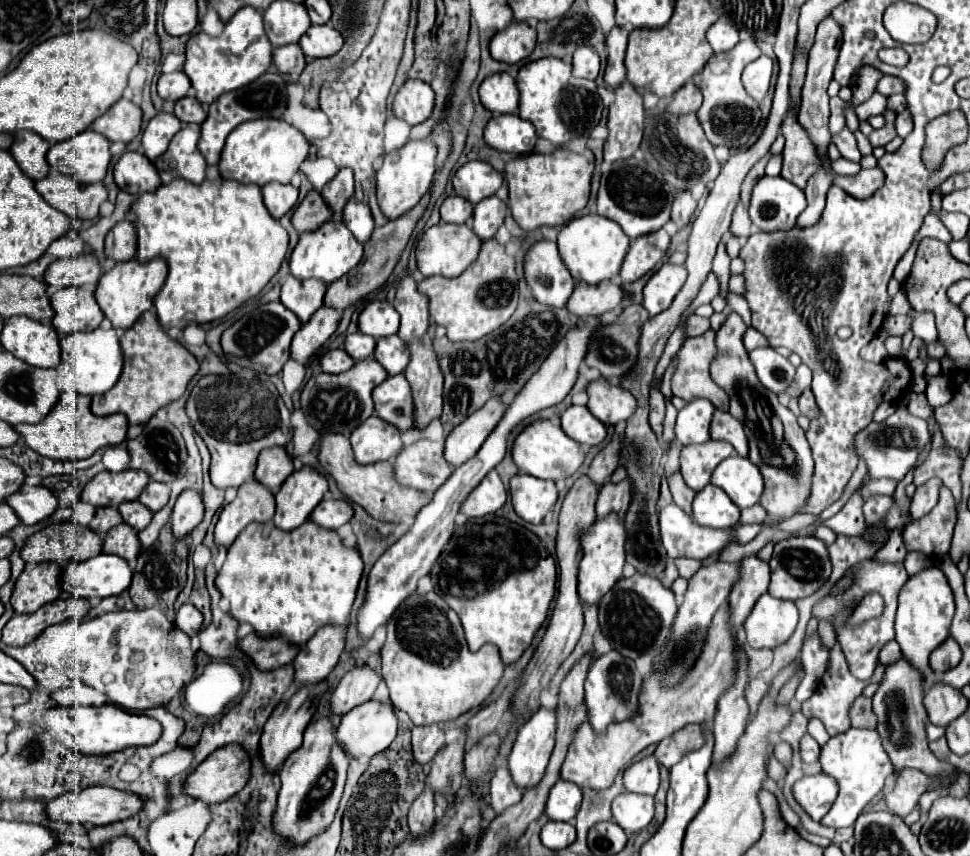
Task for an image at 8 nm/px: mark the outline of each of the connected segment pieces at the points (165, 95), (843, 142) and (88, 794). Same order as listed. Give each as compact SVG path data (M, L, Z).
M174 72L174 74L162 74L158 80L158 96L162 100L180 100L188 94L190 90L190 80L184 72Z
M848 128L842 130L842 136L838 136L838 142L834 142L834 144L838 146L840 154L842 154L846 160L860 162L862 154L860 154L860 150L858 150L858 146L856 146L856 138L854 138L854 134L852 134Z
M92 786L92 788L84 788L80 792L66 792L54 800L50 800L46 804L46 816L54 822L66 822L66 824L80 822L80 824L88 824L88 826L100 826L100 824L112 824L118 820L126 820L126 816L134 816L134 812L138 812L138 808L142 808L142 800L136 794L118 792L118 790L106 788L106 786Z

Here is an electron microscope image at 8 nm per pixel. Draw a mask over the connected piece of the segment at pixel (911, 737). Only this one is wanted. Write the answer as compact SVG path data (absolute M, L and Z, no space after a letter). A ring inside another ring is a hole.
M904 660L888 666L886 676L872 698L872 708L878 716L878 732L882 736L884 748L890 754L890 760L896 770L918 768L926 774L940 774L940 776L950 774L952 768L948 764L942 764L928 748L928 740L924 732L926 710L924 710L922 698L924 698L922 684L918 684L918 676L910 672L910 666Z

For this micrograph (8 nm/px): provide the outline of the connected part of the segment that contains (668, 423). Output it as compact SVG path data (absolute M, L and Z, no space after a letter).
M666 398L666 420L664 420L664 444L674 438L674 422L676 422L676 408L672 406L670 398Z

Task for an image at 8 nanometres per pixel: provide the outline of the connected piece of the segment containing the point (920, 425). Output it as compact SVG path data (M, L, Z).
M900 406L892 416L888 416L884 422L870 422L864 430L860 430L854 436L854 450L860 460L866 462L870 480L878 478L892 478L902 480L906 472L914 466L918 452L928 442L928 424L922 418L914 418L906 412L904 406Z

